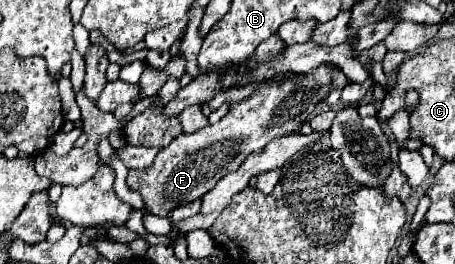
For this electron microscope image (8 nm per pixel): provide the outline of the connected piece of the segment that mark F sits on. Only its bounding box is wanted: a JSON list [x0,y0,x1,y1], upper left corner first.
[127,64,335,216]

